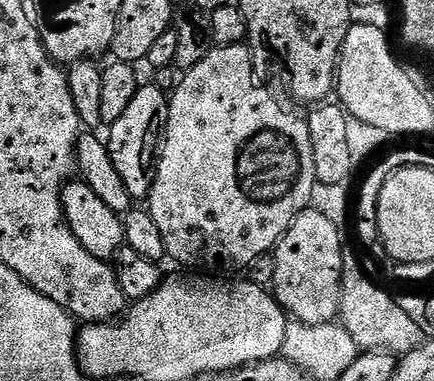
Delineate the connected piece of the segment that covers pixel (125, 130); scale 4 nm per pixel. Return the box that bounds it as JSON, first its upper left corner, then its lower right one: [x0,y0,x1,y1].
[107,86,169,201]

